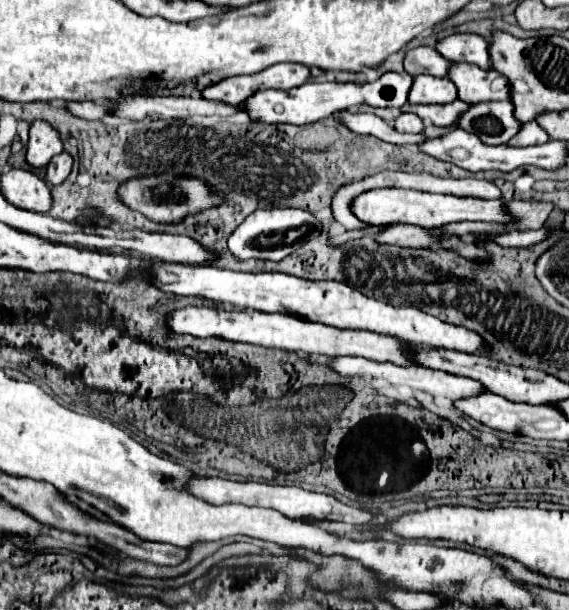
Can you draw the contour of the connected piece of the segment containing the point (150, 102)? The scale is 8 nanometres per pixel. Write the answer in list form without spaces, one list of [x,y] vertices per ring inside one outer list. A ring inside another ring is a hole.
[[[128,96],[114,108],[116,116],[130,120],[158,120],[158,118],[190,118],[190,116],[232,116],[242,112],[242,106],[220,104],[204,98],[178,98],[178,96]]]

